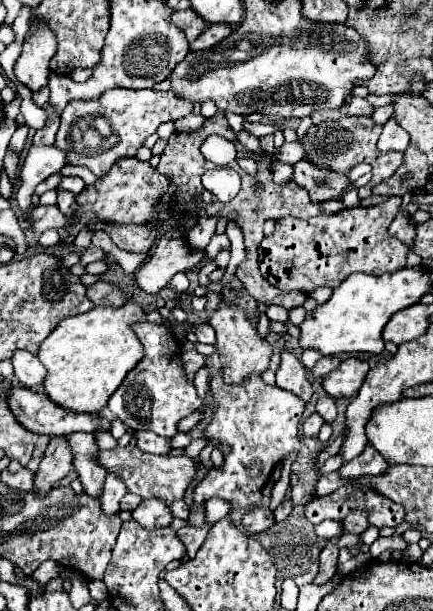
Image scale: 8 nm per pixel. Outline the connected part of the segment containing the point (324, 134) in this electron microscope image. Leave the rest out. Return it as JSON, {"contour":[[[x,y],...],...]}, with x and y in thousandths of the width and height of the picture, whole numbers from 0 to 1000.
{"contour":[[[788,191],[783,198],[755,198],[741,205],[723,205],[714,211],[714,218],[700,227],[700,244],[704,244],[704,260],[723,264],[727,270],[769,277],[778,283],[806,283],[811,273],[820,273],[824,267],[852,267],[861,273],[861,293],[852,303],[829,306],[829,322],[852,322],[861,303],[880,300],[885,293],[903,290],[912,283],[912,277],[926,270],[931,264],[931,250],[921,247],[898,247],[898,250],[880,250],[871,244],[871,227],[880,221],[880,205],[871,205],[857,191]]]}

